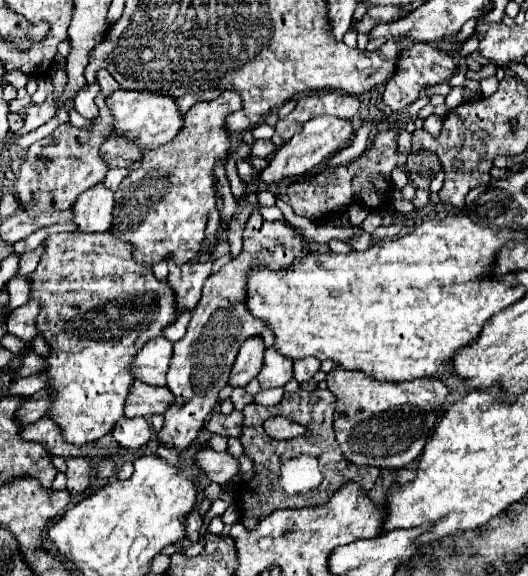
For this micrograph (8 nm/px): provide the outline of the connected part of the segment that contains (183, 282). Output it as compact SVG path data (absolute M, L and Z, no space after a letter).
M168 259L168 265L170 265L168 281L174 289L176 303L180 303L178 305L180 311L194 309L198 305L202 285L212 273L213 262L200 263L200 261L192 261L192 263L184 263L184 267L176 267L176 263L172 263L172 259Z

